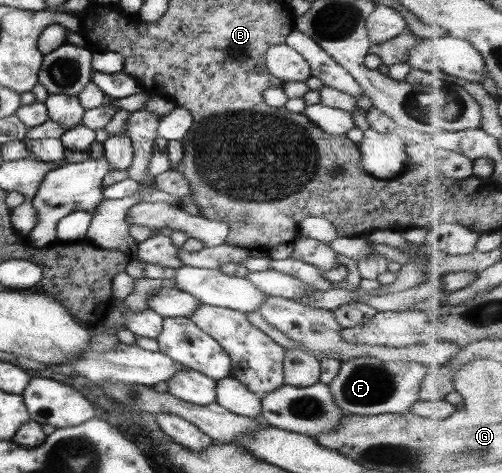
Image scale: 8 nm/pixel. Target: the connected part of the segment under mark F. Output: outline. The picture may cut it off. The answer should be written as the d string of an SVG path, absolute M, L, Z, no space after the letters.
M353 357L341 363L335 379L329 384L333 401L346 414L379 415L409 414L411 405L419 400L419 390L433 365L415 361L379 361L375 357Z

